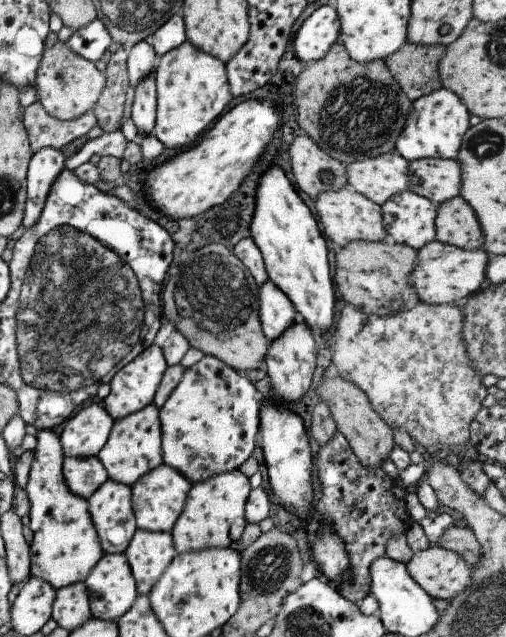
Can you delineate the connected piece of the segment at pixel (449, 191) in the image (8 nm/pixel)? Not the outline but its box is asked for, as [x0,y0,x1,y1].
[408,158,460,204]

